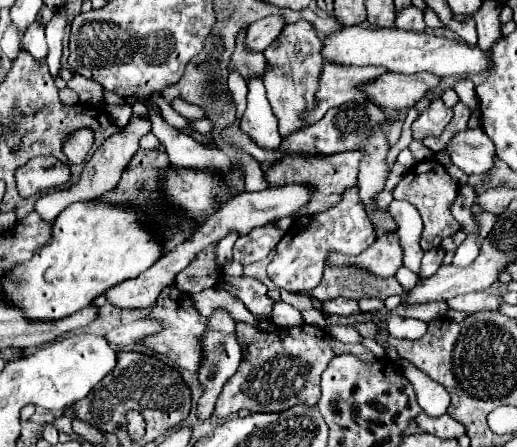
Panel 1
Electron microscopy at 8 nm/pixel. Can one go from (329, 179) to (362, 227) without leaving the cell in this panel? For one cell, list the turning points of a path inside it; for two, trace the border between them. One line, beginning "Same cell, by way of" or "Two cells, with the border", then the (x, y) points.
Two cells, with the border (297, 217), (313, 216), (314, 214), (325, 212), (340, 204), (346, 190), (357, 187)

